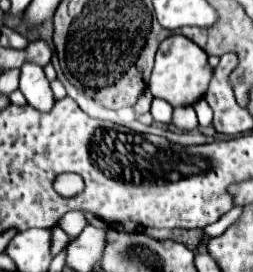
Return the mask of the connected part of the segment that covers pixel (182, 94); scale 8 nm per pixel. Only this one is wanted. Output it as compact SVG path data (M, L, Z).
M176 33L160 43L148 89L154 97L168 101L172 107L184 107L184 105L194 105L196 101L202 99L202 95L208 89L210 77L212 77L212 67L208 65L208 55L194 41Z

